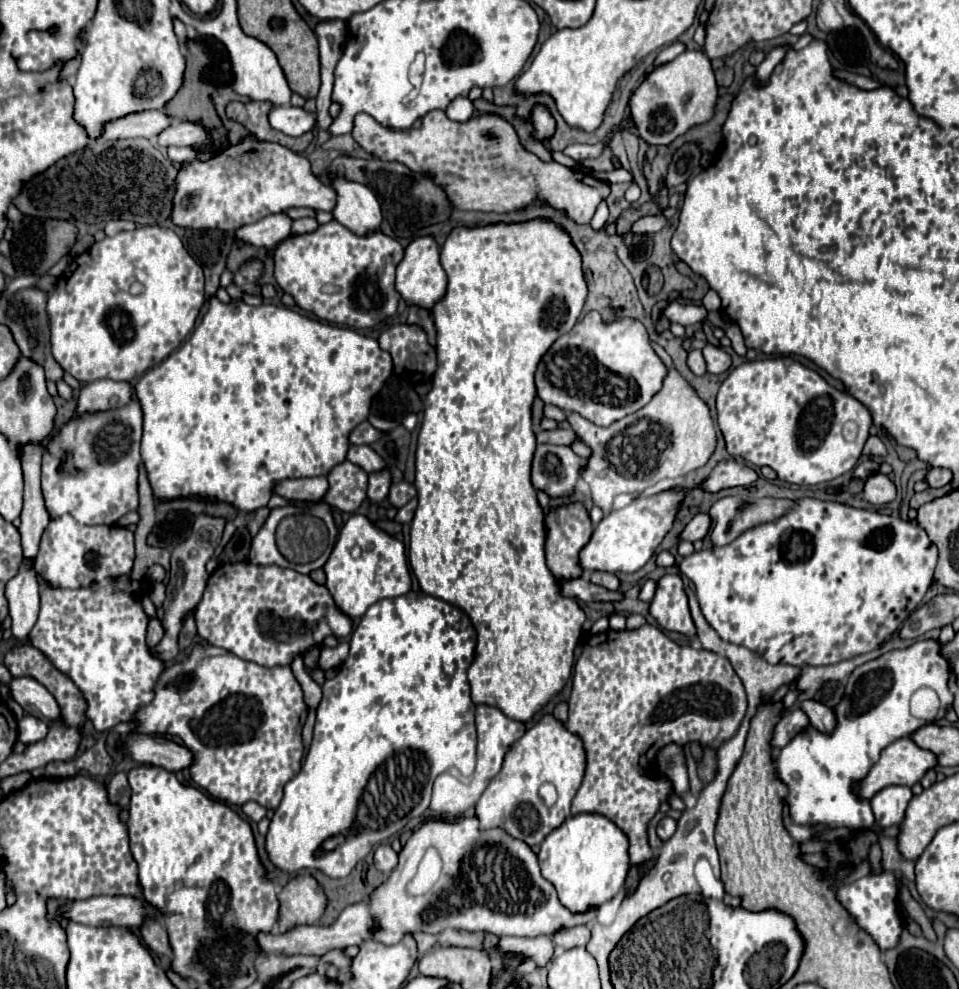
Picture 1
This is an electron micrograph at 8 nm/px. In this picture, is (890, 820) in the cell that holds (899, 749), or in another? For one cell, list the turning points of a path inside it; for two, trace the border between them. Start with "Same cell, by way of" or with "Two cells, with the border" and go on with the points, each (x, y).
Two cells, with the border (870, 801), (878, 792), (880, 792), (880, 790), (882, 790), (882, 788), (886, 788), (886, 786), (902, 785), (911, 787)

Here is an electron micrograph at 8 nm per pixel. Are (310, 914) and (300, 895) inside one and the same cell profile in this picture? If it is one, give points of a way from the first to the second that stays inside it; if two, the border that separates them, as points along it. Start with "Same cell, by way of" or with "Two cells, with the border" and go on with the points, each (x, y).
Same cell, by way of (304, 905)

